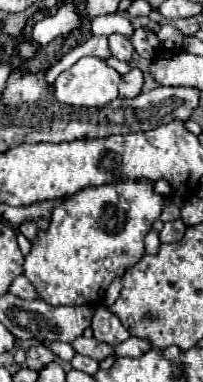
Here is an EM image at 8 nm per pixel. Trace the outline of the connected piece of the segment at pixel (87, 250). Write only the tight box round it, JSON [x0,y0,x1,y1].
[23,180,165,306]

